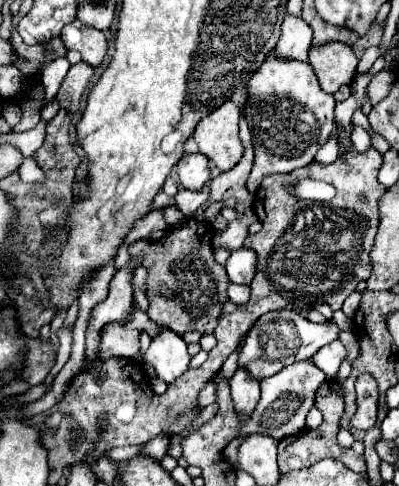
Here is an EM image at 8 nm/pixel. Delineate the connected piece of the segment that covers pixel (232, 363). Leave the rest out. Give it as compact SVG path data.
M243 335L243 339L241 339L241 343L239 343L239 347L227 357L227 361L223 363L223 375L229 379L229 377L233 377L233 373L235 373L235 369L237 369L237 357L239 357L239 349L241 349L241 345L243 345L243 341L245 341L245 335Z

